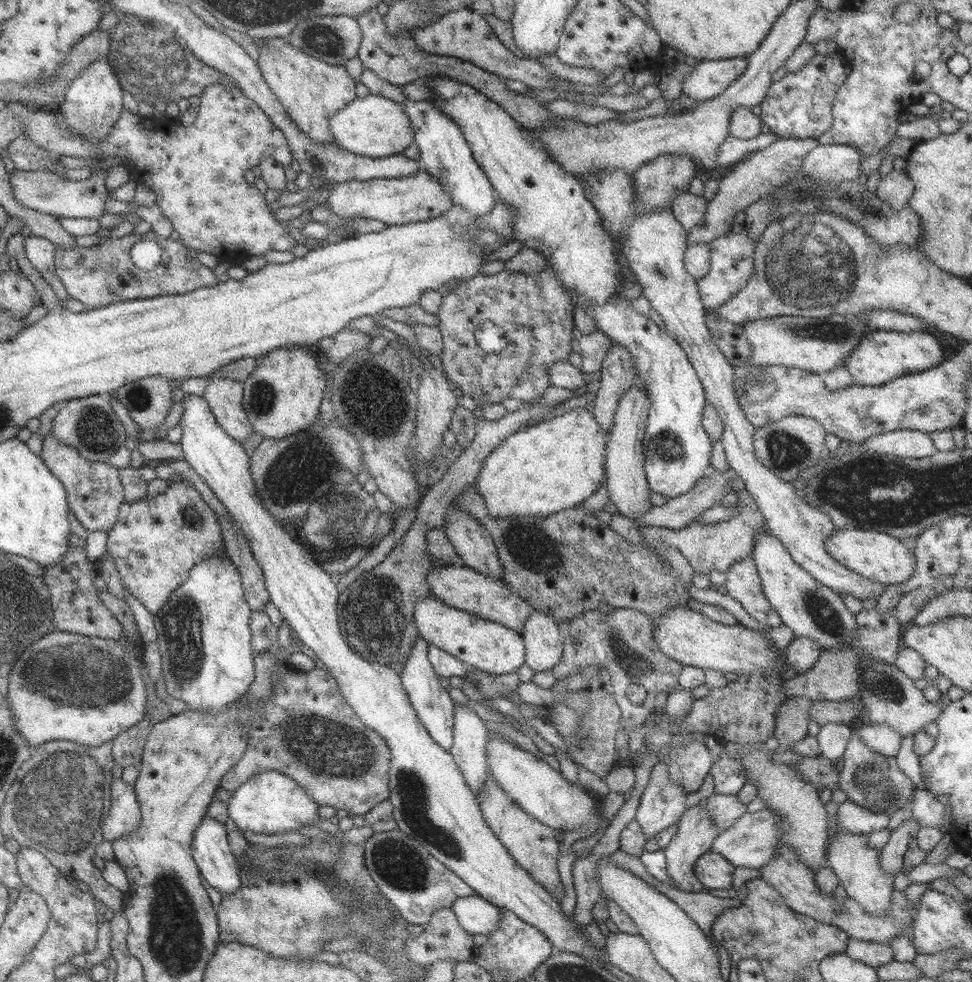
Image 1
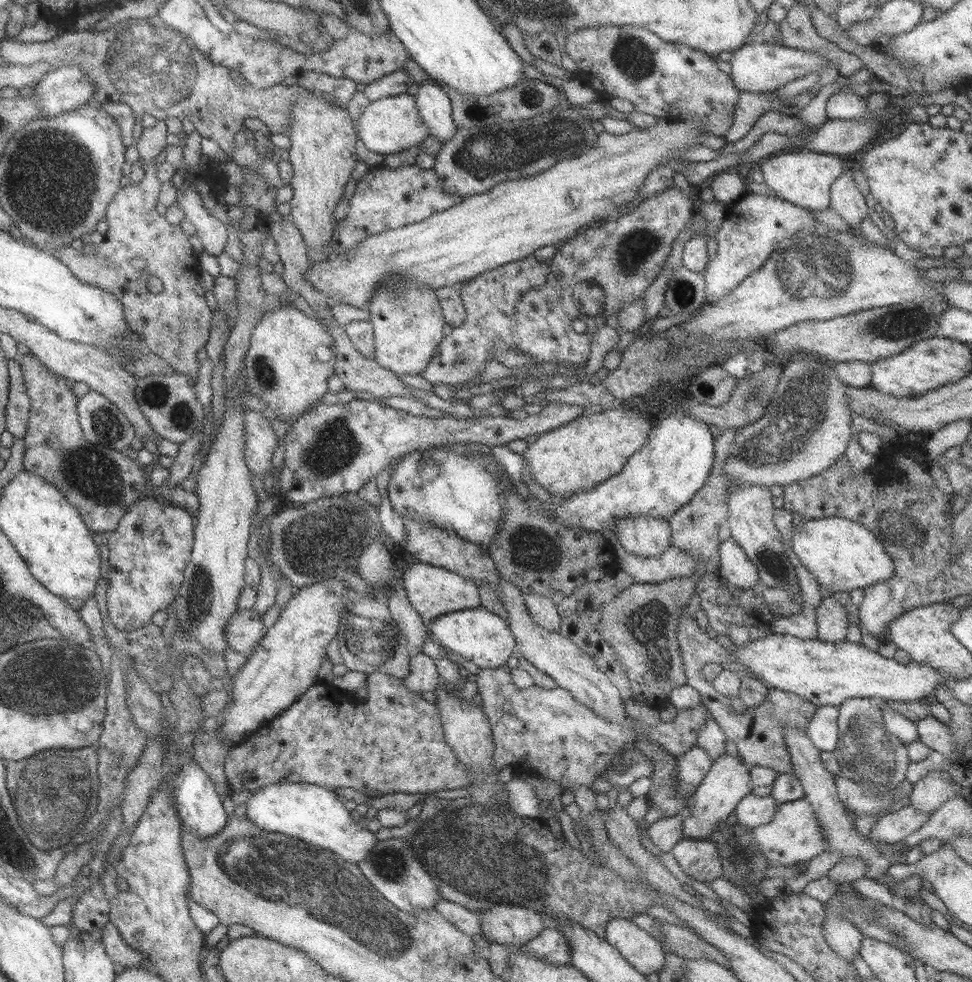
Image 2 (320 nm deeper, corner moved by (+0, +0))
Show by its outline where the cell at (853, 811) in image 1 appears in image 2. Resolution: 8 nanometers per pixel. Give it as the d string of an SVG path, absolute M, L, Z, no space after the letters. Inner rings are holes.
M912 803L894 813L884 814L876 823L876 829L869 834L874 840L894 844L922 828L929 821L928 813L919 813Z

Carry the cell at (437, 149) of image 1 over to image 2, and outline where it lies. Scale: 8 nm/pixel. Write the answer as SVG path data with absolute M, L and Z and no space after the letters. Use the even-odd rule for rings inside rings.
M424 81L419 84L415 99L430 135L437 136L443 145L458 128L452 120L452 105L447 90L434 81Z

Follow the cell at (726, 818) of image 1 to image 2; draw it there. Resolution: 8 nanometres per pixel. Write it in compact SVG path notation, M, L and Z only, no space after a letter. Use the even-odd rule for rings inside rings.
M748 794L735 808L736 818L740 824L750 830L768 824L776 814L779 804L772 796L755 796Z

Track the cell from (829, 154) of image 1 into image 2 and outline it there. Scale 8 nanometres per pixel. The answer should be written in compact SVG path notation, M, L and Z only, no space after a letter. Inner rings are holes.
M797 149L768 157L760 163L760 169L764 175L764 183L768 184L778 199L808 211L829 209L832 183L846 171L842 156Z

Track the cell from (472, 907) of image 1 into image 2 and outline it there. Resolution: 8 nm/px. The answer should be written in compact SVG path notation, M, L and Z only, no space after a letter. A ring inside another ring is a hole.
M493 904L490 908L481 908L476 910L479 915L482 933L488 937L492 937L499 944L512 943L518 945L534 940L544 929L547 928L542 920L539 912L524 908L522 906L514 906L510 904Z

